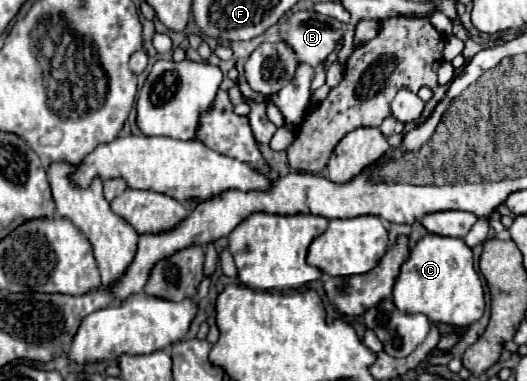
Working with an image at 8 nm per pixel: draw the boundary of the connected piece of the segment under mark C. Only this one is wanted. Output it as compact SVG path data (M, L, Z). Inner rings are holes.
M432 233L422 237L400 267L392 299L402 313L422 313L438 325L472 325L484 313L484 289L480 277L474 271L472 249L456 237L442 237Z

